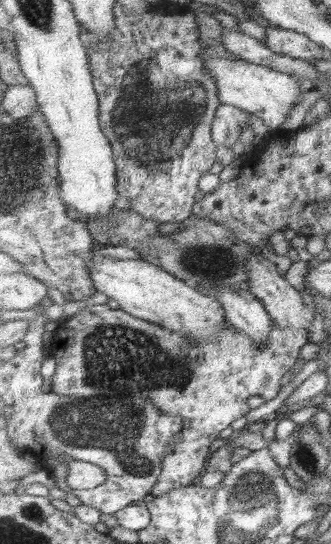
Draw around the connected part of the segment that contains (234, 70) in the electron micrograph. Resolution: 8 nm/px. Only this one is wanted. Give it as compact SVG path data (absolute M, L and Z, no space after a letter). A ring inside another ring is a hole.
M230 55L207 59L206 69L217 79L220 97L223 103L237 105L248 113L256 115L270 130L276 134L281 130L283 122L291 108L295 108L305 94L306 87L294 76L285 74L272 67L260 63L247 62L245 59Z

